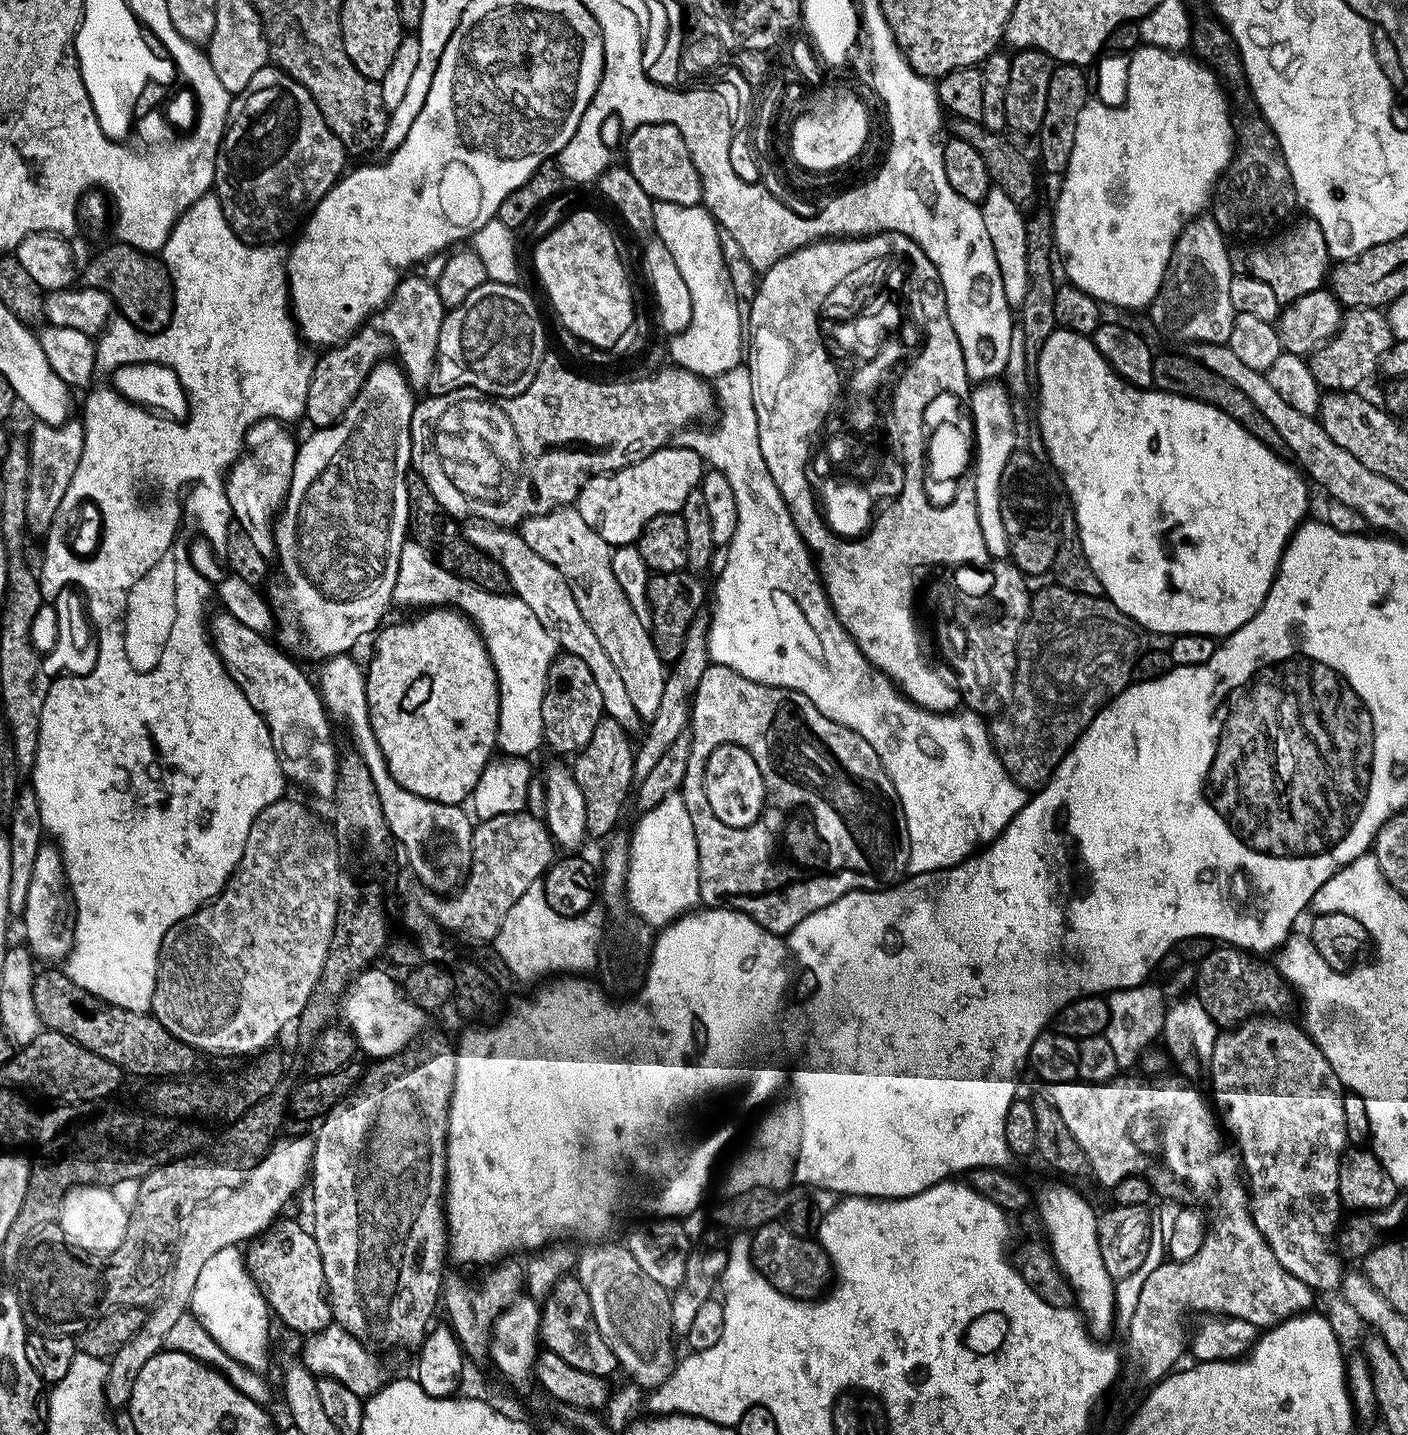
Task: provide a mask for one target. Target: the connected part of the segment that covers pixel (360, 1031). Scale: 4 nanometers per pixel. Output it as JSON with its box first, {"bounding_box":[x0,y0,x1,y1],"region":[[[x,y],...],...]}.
{"bounding_box":[342,966,428,1058],"region":[[[372,966],[359,973],[348,985],[342,997],[343,1023],[348,1031],[356,1035],[356,1042],[361,1053],[371,1058],[396,1056],[407,1048],[424,1031],[428,1014],[406,997],[399,983],[389,978],[385,969]]]}

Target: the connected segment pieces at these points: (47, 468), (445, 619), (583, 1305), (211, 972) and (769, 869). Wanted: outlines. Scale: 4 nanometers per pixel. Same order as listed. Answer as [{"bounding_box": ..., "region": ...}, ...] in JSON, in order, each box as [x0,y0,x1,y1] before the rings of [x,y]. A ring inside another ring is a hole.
[{"bounding_box":[26,418,84,534],"region":[[[76,418],[64,424],[36,422],[33,425],[32,436],[27,437],[30,482],[26,492],[26,518],[33,533],[44,534],[56,521],[58,506],[62,506],[62,498],[66,498],[66,490],[70,487],[70,478],[74,478],[74,470],[78,470],[78,458],[82,458],[84,449],[84,426]]]},{"bounding_box":[366,606,499,805],"region":[[[432,606],[421,616],[416,616],[413,620],[404,620],[401,624],[392,624],[381,627],[376,640],[376,653],[372,656],[372,661],[366,664],[366,702],[368,703],[368,713],[370,714],[370,726],[374,730],[374,738],[384,755],[386,766],[398,782],[407,792],[418,794],[427,800],[442,802],[443,804],[463,805],[469,799],[482,774],[482,770],[487,766],[489,760],[493,759],[496,745],[496,727],[499,718],[499,682],[496,677],[494,666],[490,654],[486,650],[484,640],[480,637],[480,631],[476,625],[464,615],[463,612],[455,611],[447,606]]]},{"bounding_box":[540,1275,617,1378],"region":[[[575,1275],[563,1276],[542,1301],[540,1339],[547,1351],[558,1354],[558,1358],[570,1362],[570,1366],[578,1366],[578,1370],[586,1370],[586,1374],[608,1378],[612,1371],[617,1371],[614,1350],[610,1350],[608,1340],[598,1334],[598,1322],[594,1322],[594,1310],[590,1310],[590,1294],[586,1294]]]},{"bounding_box":[151,798,342,1056],"region":[[[281,798],[275,800],[266,810],[254,818],[250,826],[250,834],[246,834],[246,846],[240,859],[239,866],[227,884],[220,891],[215,900],[199,908],[193,916],[185,920],[179,920],[169,930],[166,938],[162,938],[160,957],[156,960],[156,989],[152,995],[151,1015],[174,1038],[178,1038],[183,1044],[195,1048],[197,1053],[209,1052],[212,1056],[246,1056],[259,1053],[267,1049],[268,1044],[288,1023],[299,1021],[306,1002],[312,999],[312,991],[320,981],[320,975],[324,969],[324,963],[328,957],[328,937],[332,935],[332,927],[336,921],[336,904],[340,901],[340,874],[342,871],[342,857],[340,845],[336,842],[336,833],[333,825],[324,820],[319,820],[310,809],[296,800]]]},{"bounding_box":[682,663,909,936],"region":[[[709,663],[706,674],[702,674],[702,682],[698,682],[695,692],[692,693],[690,731],[692,733],[692,749],[690,750],[690,762],[686,762],[686,778],[684,779],[682,795],[686,810],[690,813],[690,822],[694,822],[694,838],[698,842],[698,882],[700,883],[700,904],[703,907],[722,908],[727,906],[733,908],[735,912],[741,912],[754,918],[754,922],[758,922],[766,930],[784,936],[790,930],[794,930],[794,926],[798,926],[798,922],[802,922],[802,918],[814,914],[814,910],[822,910],[826,906],[830,906],[830,902],[838,902],[838,898],[842,898],[846,894],[878,892],[882,888],[890,888],[901,883],[909,875],[908,831],[904,821],[904,811],[900,805],[900,799],[896,796],[892,779],[886,774],[874,746],[870,746],[870,742],[866,742],[866,738],[862,738],[854,730],[826,718],[826,714],[822,714],[822,710],[818,710],[818,706],[814,706],[814,702],[810,702],[810,698],[806,698],[806,694],[795,692],[789,688],[775,688],[769,684],[759,684],[750,678],[742,678],[742,674],[738,674],[726,666]],[[724,743],[744,747],[753,756],[759,770],[761,770],[767,788],[764,804],[764,809],[767,812],[766,818],[761,819],[758,826],[768,830],[768,838],[747,838],[750,835],[747,829],[732,829],[722,825],[718,818],[711,813],[710,806],[707,805],[706,792],[703,790],[704,767],[711,752],[719,744]]]}]

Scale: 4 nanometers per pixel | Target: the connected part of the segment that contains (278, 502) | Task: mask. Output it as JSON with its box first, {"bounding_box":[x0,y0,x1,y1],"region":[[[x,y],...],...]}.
{"bounding_box":[226,436,298,558],"region":[[[276,436],[253,452],[245,451],[226,473],[226,492],[232,507],[233,521],[239,531],[250,534],[254,546],[268,558],[276,551],[274,521],[279,517],[294,474],[298,444],[288,436]]]}

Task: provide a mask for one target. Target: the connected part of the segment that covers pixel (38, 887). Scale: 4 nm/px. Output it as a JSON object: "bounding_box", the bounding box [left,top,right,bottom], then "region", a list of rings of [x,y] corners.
{"bounding_box":[22,843,72,961],"region":[[[55,843],[40,845],[38,859],[34,862],[34,874],[30,878],[30,890],[26,893],[26,910],[22,917],[24,936],[37,961],[67,961],[72,952],[72,930],[70,923],[70,889],[68,875],[64,873],[64,859]]]}

